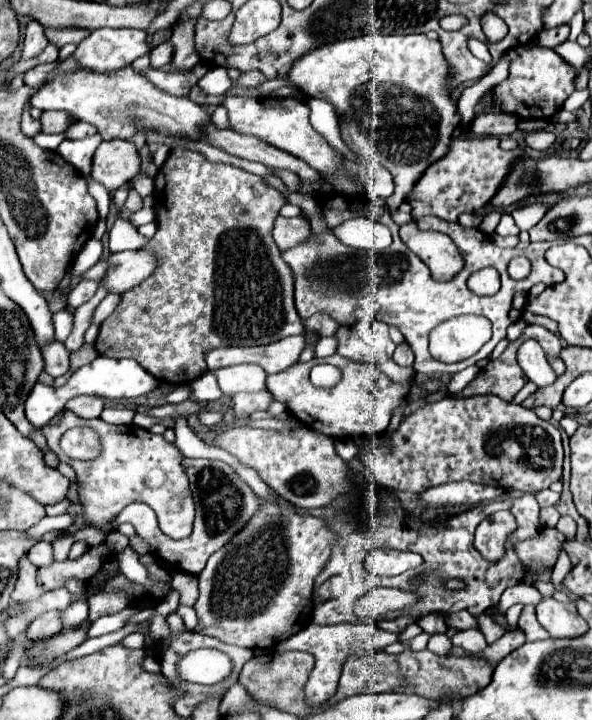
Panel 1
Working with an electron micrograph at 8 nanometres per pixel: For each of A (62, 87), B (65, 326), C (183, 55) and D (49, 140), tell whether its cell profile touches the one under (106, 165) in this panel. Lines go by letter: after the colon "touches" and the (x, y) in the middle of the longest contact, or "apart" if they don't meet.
A: touches (117, 138)
B: apart
C: apart
D: apart

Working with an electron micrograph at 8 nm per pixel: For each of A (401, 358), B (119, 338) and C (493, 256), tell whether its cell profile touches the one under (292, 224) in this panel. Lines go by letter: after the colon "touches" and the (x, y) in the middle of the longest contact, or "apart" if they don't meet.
A: apart
B: touches (272, 234)
C: touches (299, 243)

